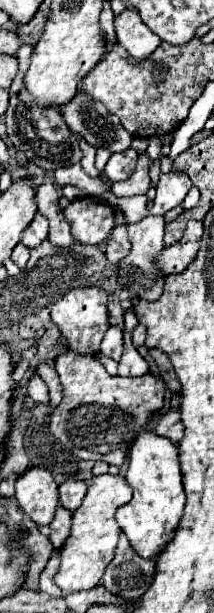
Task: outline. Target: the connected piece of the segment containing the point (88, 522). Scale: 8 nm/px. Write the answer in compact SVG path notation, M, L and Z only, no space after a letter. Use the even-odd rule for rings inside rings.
M101 474L89 480L89 490L83 498L83 504L73 512L71 534L65 540L65 544L59 550L55 550L59 558L59 568L53 580L63 590L63 594L91 590L101 582L101 574L113 556L121 530L115 522L115 510L117 506L125 504L125 500L129 498L131 498L131 490L123 476Z

